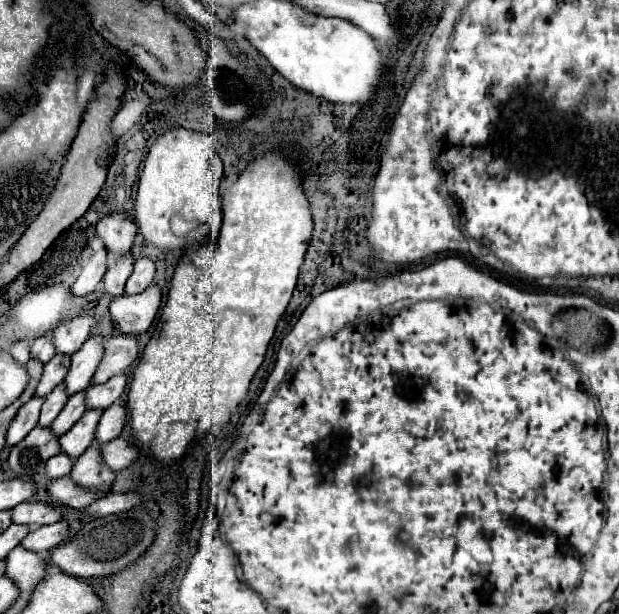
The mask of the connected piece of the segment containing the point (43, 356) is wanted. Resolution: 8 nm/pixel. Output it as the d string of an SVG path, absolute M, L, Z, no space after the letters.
M46 336L46 338L36 338L32 342L32 358L36 358L38 362L42 364L48 364L52 358L54 358L54 348L52 348L52 338Z

